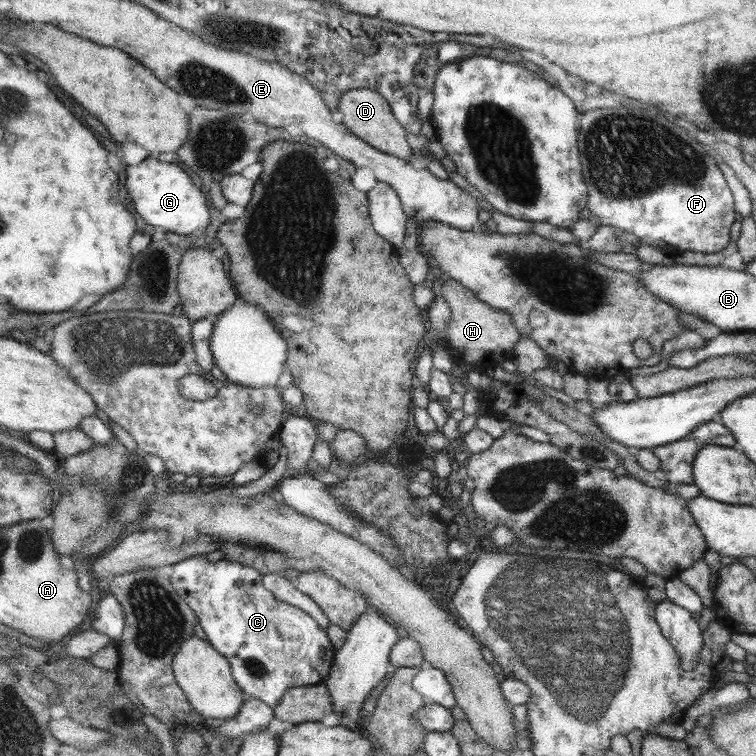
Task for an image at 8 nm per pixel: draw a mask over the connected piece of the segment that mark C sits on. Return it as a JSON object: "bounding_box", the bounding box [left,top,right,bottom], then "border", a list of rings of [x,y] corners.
{"bounding_box":[171,556,337,708],"border":[[[193,556],[172,565],[171,582],[197,615],[207,640],[232,664],[233,677],[245,695],[274,708],[294,687],[323,684],[337,658],[336,648],[328,642],[326,632],[312,615],[274,597],[264,585],[264,576],[254,567],[220,559],[208,561],[206,556]]]}

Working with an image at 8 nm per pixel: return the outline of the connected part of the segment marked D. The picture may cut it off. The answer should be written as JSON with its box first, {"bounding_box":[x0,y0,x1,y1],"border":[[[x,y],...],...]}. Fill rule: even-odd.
{"bounding_box":[338,88,412,162],"border":[[[366,88],[345,91],[338,102],[338,110],[344,114],[344,125],[349,127],[355,135],[365,139],[378,150],[385,151],[386,154],[411,162],[412,148],[406,140],[406,128],[398,122],[398,118],[394,117],[392,106],[377,91]]]}

